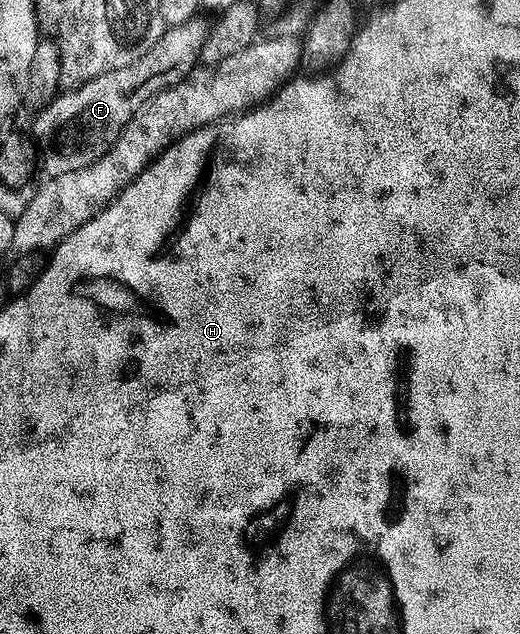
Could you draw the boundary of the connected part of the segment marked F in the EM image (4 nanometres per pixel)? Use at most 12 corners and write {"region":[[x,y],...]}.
{"region":[[209,26],[165,28],[134,63],[61,92],[31,136],[48,177],[94,163],[197,68]]}

